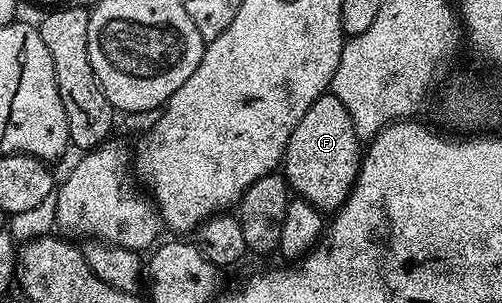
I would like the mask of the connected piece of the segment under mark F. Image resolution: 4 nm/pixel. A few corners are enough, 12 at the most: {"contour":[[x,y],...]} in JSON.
{"contour":[[324,93],[297,121],[281,174],[334,213],[359,176],[361,140]]}

